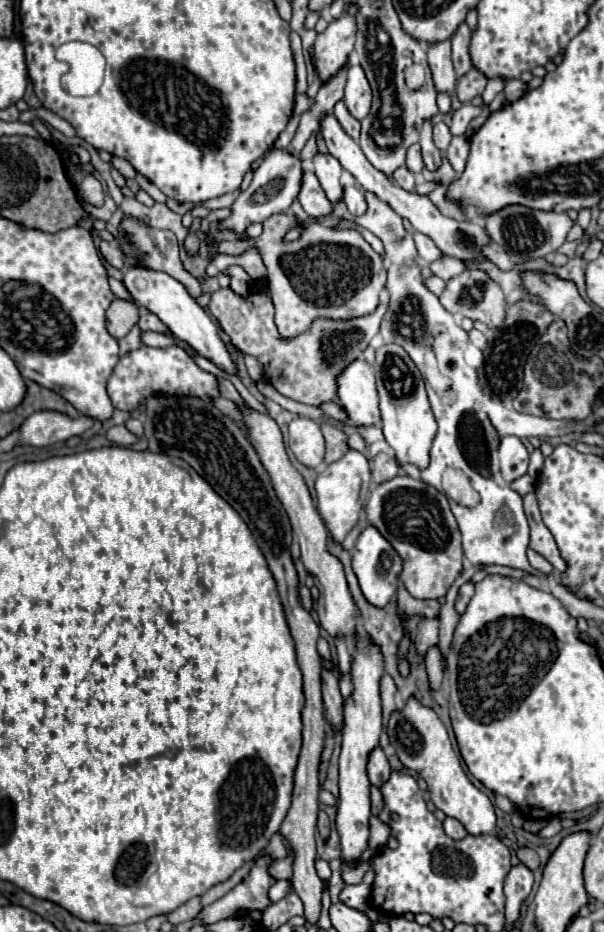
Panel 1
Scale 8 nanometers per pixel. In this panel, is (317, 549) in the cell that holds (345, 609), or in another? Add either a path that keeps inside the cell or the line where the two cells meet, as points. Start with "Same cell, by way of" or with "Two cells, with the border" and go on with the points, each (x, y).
Same cell, by way of (336, 576)

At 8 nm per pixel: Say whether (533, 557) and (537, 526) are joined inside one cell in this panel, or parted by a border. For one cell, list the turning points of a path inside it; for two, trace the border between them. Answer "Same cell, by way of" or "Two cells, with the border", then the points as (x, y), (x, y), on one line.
Two cells, with the border (529, 548), (545, 557), (545, 559), (547, 559), (547, 561), (549, 561), (549, 563), (553, 565), (555, 573)

